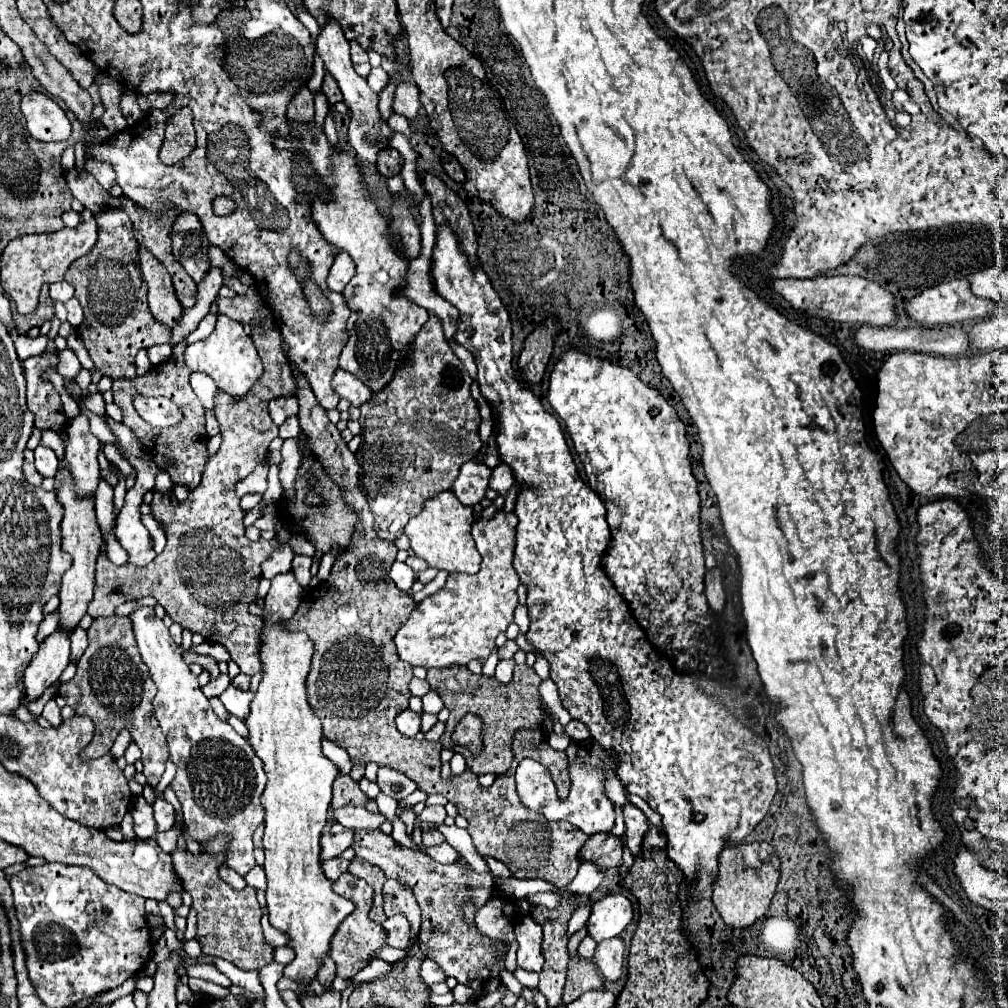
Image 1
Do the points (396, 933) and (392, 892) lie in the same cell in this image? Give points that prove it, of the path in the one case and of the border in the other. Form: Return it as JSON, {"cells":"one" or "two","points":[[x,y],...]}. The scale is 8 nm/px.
{"cells":"two","points":[[388,917],[394,916],[395,914],[404,914],[404,917],[407,917],[407,920],[411,923],[412,926],[410,943],[411,946]]}

